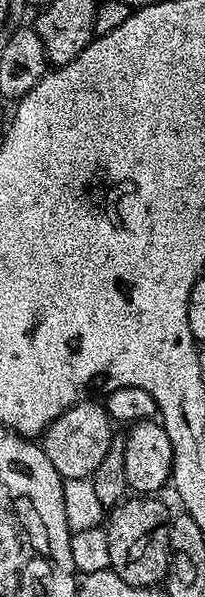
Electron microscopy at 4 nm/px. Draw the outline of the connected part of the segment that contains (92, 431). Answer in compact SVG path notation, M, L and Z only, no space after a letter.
M84 399L71 409L66 409L41 437L41 444L49 463L64 479L90 478L97 471L106 453L111 449L113 422L107 413L106 404L99 405L92 399Z

